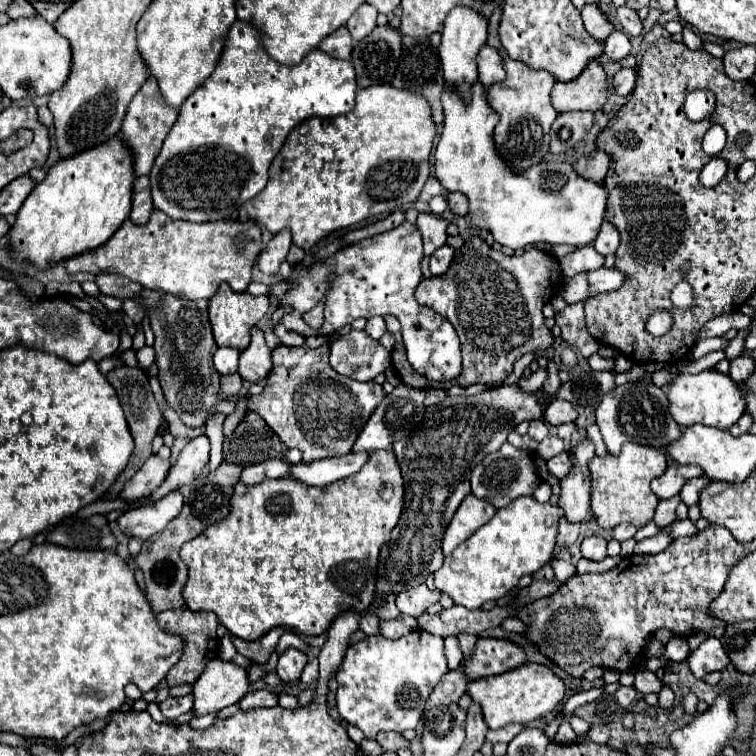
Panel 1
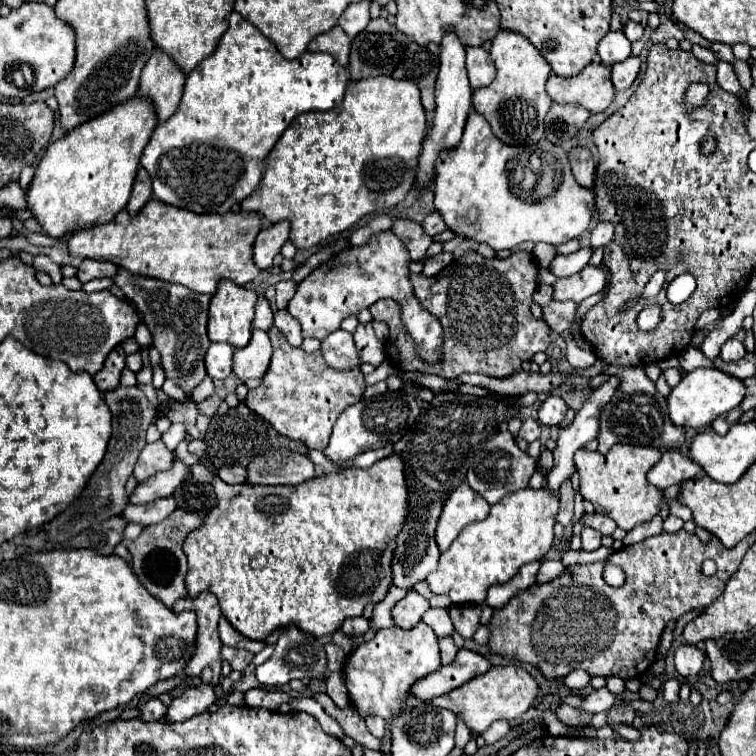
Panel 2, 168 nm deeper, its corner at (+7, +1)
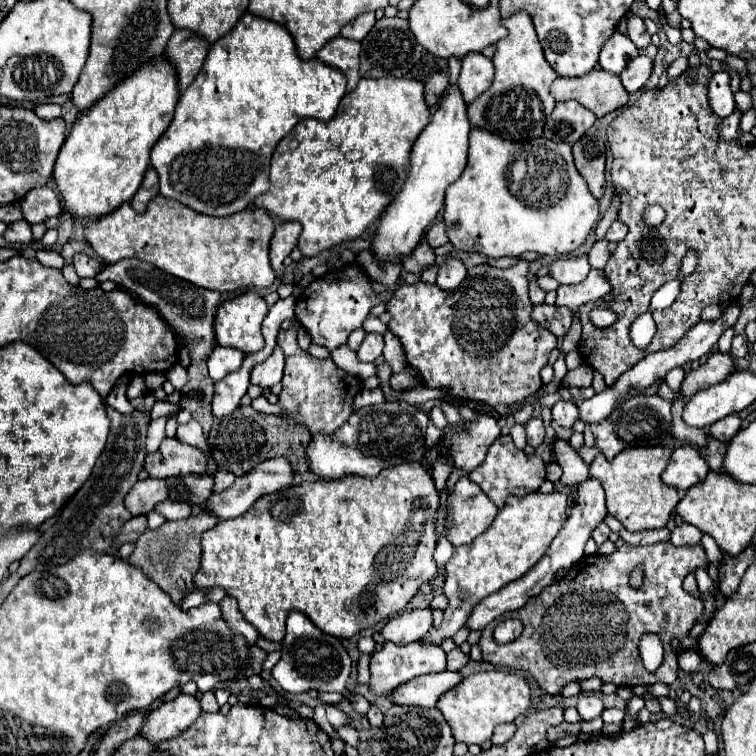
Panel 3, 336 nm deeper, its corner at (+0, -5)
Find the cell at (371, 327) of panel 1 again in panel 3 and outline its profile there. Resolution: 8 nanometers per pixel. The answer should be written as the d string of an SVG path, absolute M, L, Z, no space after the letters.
M367 332L363 338L361 348L357 350L357 356L361 362L375 362L383 352L383 336Z

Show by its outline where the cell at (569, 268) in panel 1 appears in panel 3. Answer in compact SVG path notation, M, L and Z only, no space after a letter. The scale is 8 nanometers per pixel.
M587 256L577 258L559 258L551 262L549 276L553 276L559 284L579 284L587 274L591 266L587 262Z

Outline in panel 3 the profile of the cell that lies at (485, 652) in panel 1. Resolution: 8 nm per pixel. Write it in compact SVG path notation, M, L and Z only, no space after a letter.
M449 670L439 674L419 676L415 680L409 680L407 684L401 684L395 692L391 692L391 700L403 706L435 708L439 702L439 696L455 688L463 678L465 676L461 672L449 672Z

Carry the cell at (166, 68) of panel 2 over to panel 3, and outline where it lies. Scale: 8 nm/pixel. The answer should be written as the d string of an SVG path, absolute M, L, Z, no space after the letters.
M181 30L173 32L165 48L165 58L171 62L171 66L177 72L179 92L185 92L189 84L195 80L195 76L203 66L207 50L209 44L205 44L205 40L201 40L199 36Z

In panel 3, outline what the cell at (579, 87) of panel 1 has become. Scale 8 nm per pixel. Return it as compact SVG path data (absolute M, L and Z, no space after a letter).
M593 70L581 78L557 78L551 84L551 96L557 102L577 100L597 118L623 108L629 100L619 76L605 70Z

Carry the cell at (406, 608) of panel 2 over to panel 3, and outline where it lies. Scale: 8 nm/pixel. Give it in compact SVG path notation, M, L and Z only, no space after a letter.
M417 608L403 612L399 616L393 616L387 624L383 624L381 634L385 640L395 644L411 644L421 640L433 626L431 610L429 608Z

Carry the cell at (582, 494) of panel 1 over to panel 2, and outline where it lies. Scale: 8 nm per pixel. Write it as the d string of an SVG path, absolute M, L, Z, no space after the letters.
M610 376L600 388L596 388L596 390L588 396L588 400L584 402L584 406L576 412L574 420L572 420L566 428L560 428L558 440L556 440L556 448L554 448L554 462L556 462L556 466L554 466L554 468L548 472L548 476L546 476L548 488L550 488L552 492L558 492L560 484L562 484L566 478L572 476L572 472L574 472L574 452L580 450L586 442L590 442L590 440L594 440L594 438L598 436L598 430L600 430L600 410L604 408L604 404L610 402L610 398L612 398L614 392L618 390L618 386L620 386L620 378L618 378L618 376Z

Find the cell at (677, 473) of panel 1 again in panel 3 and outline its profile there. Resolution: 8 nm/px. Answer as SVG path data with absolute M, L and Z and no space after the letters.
M679 446L673 450L669 458L669 466L661 474L661 480L667 486L677 488L679 492L685 492L693 484L703 482L707 478L707 472L709 472L709 466L697 448Z

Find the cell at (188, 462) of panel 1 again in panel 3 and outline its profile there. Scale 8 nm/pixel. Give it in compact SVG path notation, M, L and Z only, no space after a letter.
M147 478L147 480L139 480L135 488L131 488L131 492L127 494L125 506L133 516L139 516L139 514L151 512L153 506L157 502L167 500L167 496L169 496L169 486L165 480Z

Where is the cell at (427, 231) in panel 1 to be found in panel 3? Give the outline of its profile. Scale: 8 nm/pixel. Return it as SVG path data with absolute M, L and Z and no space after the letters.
M421 240L411 254L403 256L401 264L403 264L403 268L407 272L419 272L421 274L425 268L429 268L431 264L435 264L435 252L427 244L427 240Z

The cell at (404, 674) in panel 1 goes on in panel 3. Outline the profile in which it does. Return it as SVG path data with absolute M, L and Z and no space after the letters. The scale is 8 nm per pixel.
M385 642L383 648L379 652L373 652L373 656L371 656L369 688L375 696L387 698L395 688L399 688L399 684L405 684L407 680L413 680L423 674L443 672L443 670L445 670L445 652L439 644L415 642L415 644L407 644L407 646L397 646L397 644Z

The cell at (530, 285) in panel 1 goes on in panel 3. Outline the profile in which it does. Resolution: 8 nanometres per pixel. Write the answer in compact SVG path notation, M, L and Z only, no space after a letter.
M519 260L507 270L481 264L469 268L463 284L455 290L441 290L439 286L421 280L399 286L397 294L387 300L387 312L391 314L387 328L401 340L407 364L417 370L425 386L447 388L451 396L485 402L489 406L509 406L525 400L543 386L539 372L547 366L549 352L557 348L557 338L531 320L531 306L527 260Z

